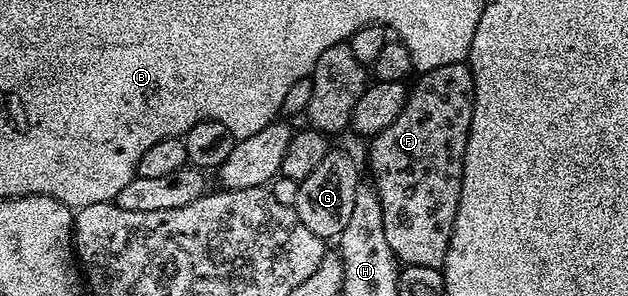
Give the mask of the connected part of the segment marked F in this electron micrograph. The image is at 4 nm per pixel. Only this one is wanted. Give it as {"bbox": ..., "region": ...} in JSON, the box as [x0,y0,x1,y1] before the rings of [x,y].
{"bbox":[369,62,473,270],"region":[[[465,62],[455,64],[443,64],[443,68],[426,70],[421,78],[408,91],[405,107],[399,116],[395,116],[392,124],[387,124],[383,132],[373,135],[369,146],[369,170],[373,173],[371,185],[377,190],[379,204],[383,210],[383,233],[387,235],[387,244],[391,244],[391,252],[397,257],[398,263],[405,266],[422,266],[423,268],[435,268],[441,270],[445,265],[447,256],[447,244],[451,240],[451,232],[455,224],[455,212],[459,208],[459,192],[463,180],[463,156],[467,152],[467,136],[471,132],[471,116],[473,115],[473,74]]]}

